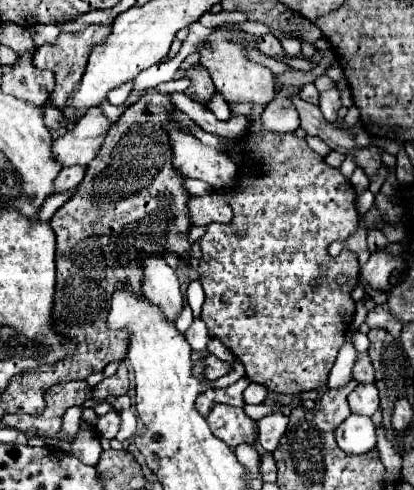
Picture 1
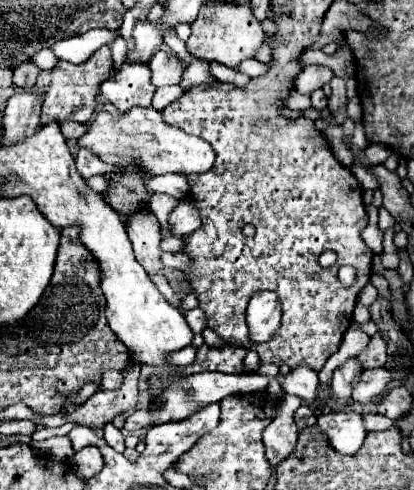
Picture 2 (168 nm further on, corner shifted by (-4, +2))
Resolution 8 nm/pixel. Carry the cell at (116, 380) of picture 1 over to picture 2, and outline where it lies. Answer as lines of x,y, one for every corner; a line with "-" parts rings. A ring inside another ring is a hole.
129,362
123,370
123,384
117,390
97,390
81,408
67,416
67,420
89,426
101,428
113,420
115,414
133,410
137,404
137,380
139,380
139,362

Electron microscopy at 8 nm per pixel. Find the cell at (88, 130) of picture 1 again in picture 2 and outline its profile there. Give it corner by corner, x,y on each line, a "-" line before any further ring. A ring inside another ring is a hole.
135,106
123,114
113,114
107,110
95,112
95,120
89,124
87,132
77,140
77,148
91,150
107,164
117,164
117,166
137,164
151,174
167,174
167,172
203,174
211,170
215,164
215,152
205,140
185,134
181,128
169,126
161,118
159,110
141,106

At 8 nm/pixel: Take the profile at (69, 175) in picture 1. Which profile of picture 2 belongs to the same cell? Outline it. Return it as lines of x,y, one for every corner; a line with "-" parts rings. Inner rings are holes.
79,150
77,152
77,158
75,158
75,164
77,164
77,170
79,174
89,180
91,176
95,174
105,174
105,172
113,172
113,166
111,164
105,164
101,162
95,154
91,154
89,150

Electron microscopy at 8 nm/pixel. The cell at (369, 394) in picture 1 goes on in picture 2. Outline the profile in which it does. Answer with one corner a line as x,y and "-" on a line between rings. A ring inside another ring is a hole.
385,368
363,370
361,382
353,388
353,402
357,402
359,406
369,406
377,402
385,394
389,380
391,376

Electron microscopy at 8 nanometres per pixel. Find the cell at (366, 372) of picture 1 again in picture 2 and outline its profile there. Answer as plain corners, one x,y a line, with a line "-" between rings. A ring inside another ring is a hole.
377,332
375,336
371,336
371,342
369,346
357,356
357,360
361,362
361,366
365,370
369,368
383,368
385,366
385,360
387,360
387,344
383,340
383,336

